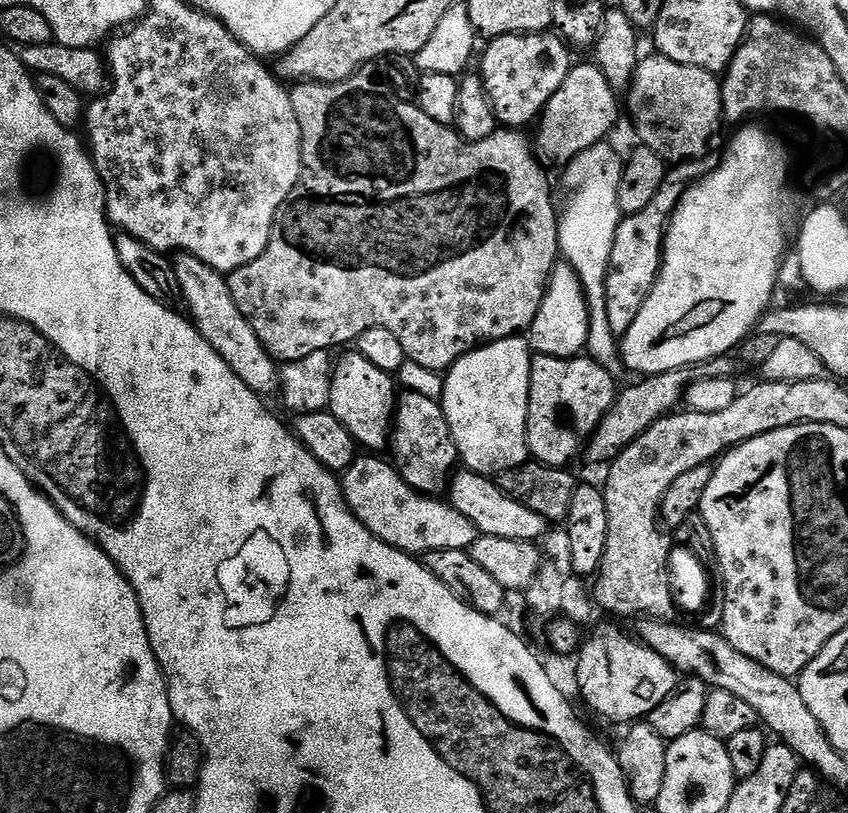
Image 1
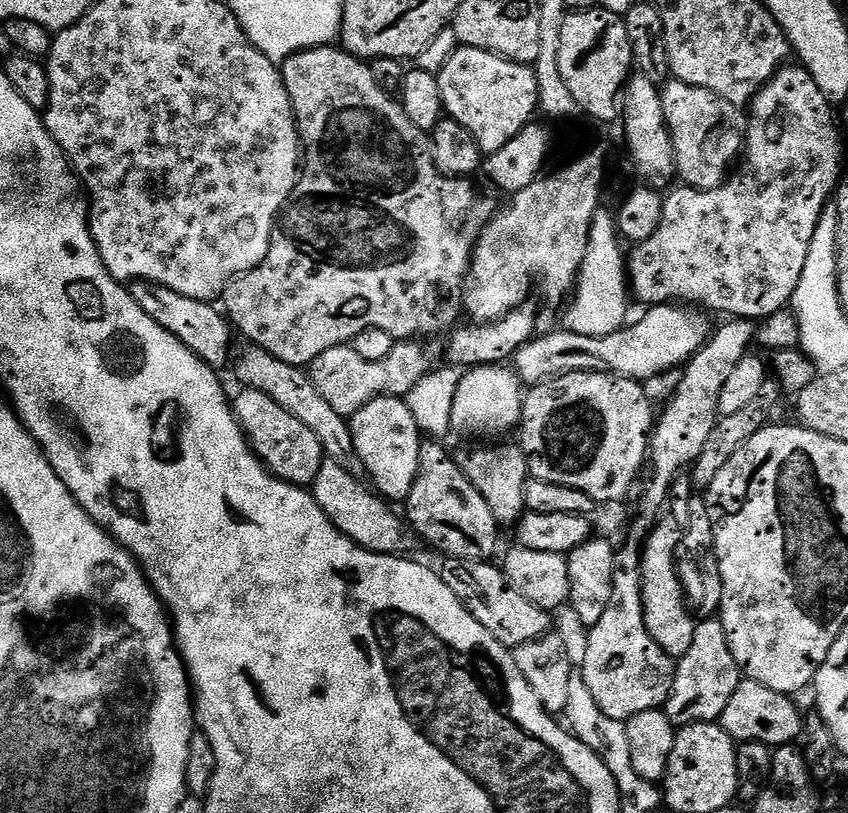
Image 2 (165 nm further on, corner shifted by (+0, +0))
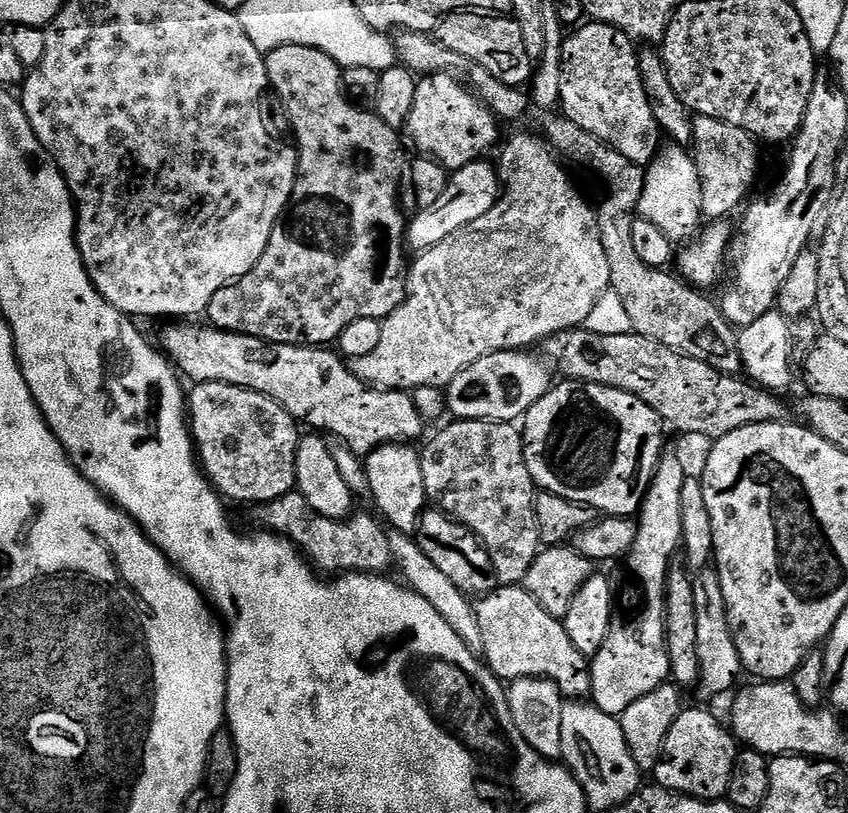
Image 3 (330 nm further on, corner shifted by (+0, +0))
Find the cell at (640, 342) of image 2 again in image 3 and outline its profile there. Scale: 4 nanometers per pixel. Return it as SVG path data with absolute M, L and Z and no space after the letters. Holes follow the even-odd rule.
M528 350L499 352L483 356L478 362L466 366L466 370L448 384L444 393L447 411L458 420L519 421L554 383L549 365L539 355L532 354Z

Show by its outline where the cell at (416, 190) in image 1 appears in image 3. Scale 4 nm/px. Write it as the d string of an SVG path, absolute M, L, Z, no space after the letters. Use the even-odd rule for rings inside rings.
M287 44L286 46L278 46L273 52L267 53L264 58L264 65L266 66L266 74L268 75L268 82L271 91L276 91L278 99L284 103L284 108L288 111L288 120L292 123L292 132L296 135L294 139L294 147L298 153L298 159L296 162L296 185L292 191L292 197L288 200L288 207L284 209L283 216L280 217L280 221L274 226L274 230L270 234L270 242L266 246L266 250L262 254L262 258L258 258L258 262L254 266L254 270L250 270L250 274L246 274L242 278L238 278L233 284L228 284L222 290L218 290L218 294L214 294L214 298L210 298L210 306L206 313L206 320L211 327L221 328L227 332L241 332L247 336L253 336L259 340L265 340L271 344L310 344L313 346L332 346L337 343L342 334L342 330L346 330L346 326L350 326L350 322L358 322L358 318L374 318L375 320L383 322L391 312L398 310L398 306L408 296L408 281L405 279L410 272L410 264L406 259L404 261L404 252L406 253L406 216L404 220L405 209L402 207L402 177L406 172L406 159L404 160L404 152L400 149L400 140L398 137L397 129L386 126L386 122L382 122L382 118L377 116L375 111L365 110L363 108L356 108L346 98L346 94L342 90L342 78L340 73L342 71L339 64L334 62L334 58L330 58L330 54L326 54L322 50L317 48L311 48L310 46L294 46L293 44Z

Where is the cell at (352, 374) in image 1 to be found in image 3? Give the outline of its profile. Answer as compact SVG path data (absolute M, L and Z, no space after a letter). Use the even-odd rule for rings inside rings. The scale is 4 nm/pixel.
M408 442L383 444L381 448L375 448L374 451L369 452L364 460L370 496L371 499L376 499L377 510L375 511L382 517L385 525L409 534L419 529L420 517L426 511L420 452L412 448L415 447Z

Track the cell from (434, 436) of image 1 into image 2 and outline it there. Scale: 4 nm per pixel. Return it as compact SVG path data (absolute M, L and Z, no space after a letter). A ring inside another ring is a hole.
M424 442L420 445L418 474L406 501L407 523L415 535L417 532L422 539L428 540L430 547L445 552L445 557L491 561L496 552L496 543L500 540L496 533L498 525L494 510L490 510L486 498L474 490L459 463L454 458L448 458L448 452L442 445L440 442Z

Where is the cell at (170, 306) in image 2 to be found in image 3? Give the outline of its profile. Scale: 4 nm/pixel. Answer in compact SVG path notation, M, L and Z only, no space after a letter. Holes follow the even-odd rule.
M168 322L164 328L164 333L161 334L160 340L158 339L159 345L163 348L169 360L172 361L173 365L185 377L186 375L192 379L192 382L196 384L205 384L206 382L222 382L223 384L229 384L230 386L238 386L239 388L249 388L254 390L258 394L266 394L266 398L270 398L274 402L278 402L278 406L285 408L293 418L298 422L309 424L309 429L315 430L320 434L327 434L329 437L335 438L339 443L348 444L350 450L354 450L356 455L364 458L367 457L369 452L375 450L375 448L381 448L383 444L399 444L401 442L416 442L416 439L424 432L426 427L426 421L422 414L418 412L415 402L413 402L411 395L406 392L393 392L391 390L381 390L372 387L371 384L364 384L354 373L351 367L346 363L345 357L341 356L339 351L333 350L328 346L313 346L310 344L271 344L265 340L259 340L253 336L247 336L241 332L227 332L221 328L214 328L211 326L205 326L200 322Z

